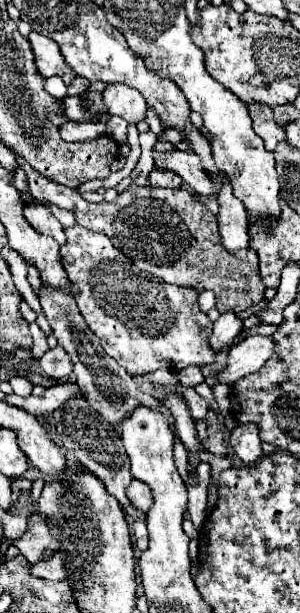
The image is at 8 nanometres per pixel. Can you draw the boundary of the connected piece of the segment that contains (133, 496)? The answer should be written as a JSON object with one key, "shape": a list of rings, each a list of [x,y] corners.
{"shape":[[[132,480],[132,484],[128,486],[126,494],[128,494],[128,500],[132,502],[132,506],[136,506],[142,512],[148,512],[148,508],[154,504],[152,490],[140,480]]]}

